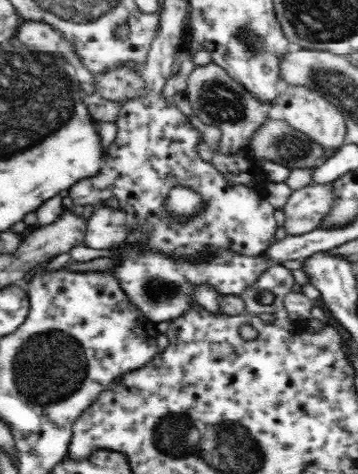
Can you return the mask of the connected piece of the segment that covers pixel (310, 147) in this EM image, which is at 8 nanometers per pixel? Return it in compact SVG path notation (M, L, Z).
M267 118L267 120L252 134L250 142L246 146L249 156L255 161L272 160L288 169L305 169L313 170L320 166L327 157L324 147L309 138L307 134L292 128L288 122L282 119Z

